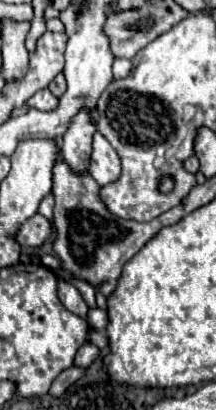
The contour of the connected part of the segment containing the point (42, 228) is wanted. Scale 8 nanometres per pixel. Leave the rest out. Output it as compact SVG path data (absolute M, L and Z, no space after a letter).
M33 215L31 219L27 219L21 229L19 229L19 235L17 235L17 241L21 245L27 245L27 247L39 247L43 245L43 241L53 233L51 229L51 221L45 219L43 215Z

